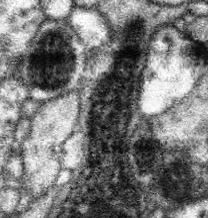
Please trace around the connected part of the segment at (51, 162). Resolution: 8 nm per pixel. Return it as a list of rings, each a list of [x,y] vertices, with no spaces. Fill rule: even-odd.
[[[71,92],[56,99],[43,101],[40,109],[30,118],[30,132],[22,142],[22,160],[24,162],[23,186],[33,200],[46,191],[55,182],[57,172],[61,168],[62,144],[71,136],[78,126],[80,114],[80,96]]]

